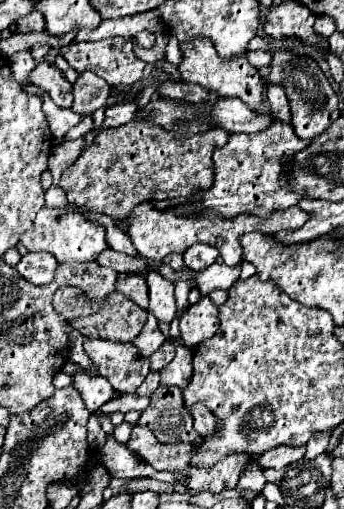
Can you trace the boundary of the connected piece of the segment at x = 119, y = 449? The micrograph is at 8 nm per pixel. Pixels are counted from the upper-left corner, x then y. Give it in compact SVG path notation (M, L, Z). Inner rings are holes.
M111 435L101 449L101 461L109 469L109 473L117 479L135 479L135 477L153 477L159 482L171 483L175 490L180 493L187 493L187 489L180 485L169 471L157 471L149 467L145 461L141 461L129 447L115 441Z

